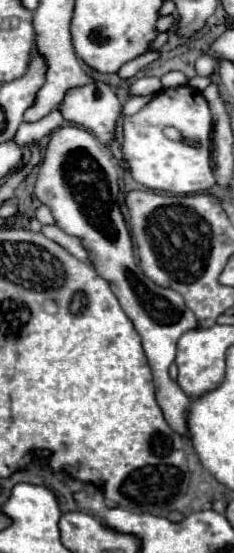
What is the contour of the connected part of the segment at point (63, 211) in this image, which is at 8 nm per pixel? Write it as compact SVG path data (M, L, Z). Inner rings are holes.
M81 126L57 128L39 166L35 196L51 208L61 230L83 240L91 260L95 262L93 268L109 282L123 312L129 316L143 340L143 350L153 370L155 398L163 410L165 420L169 426L173 426L173 430L177 430L177 434L187 434L187 414L191 400L179 388L179 384L169 378L169 366L175 360L177 340L183 332L197 326L197 318L185 306L181 294L151 282L135 262L133 244L121 214L119 172L109 152L89 130Z

